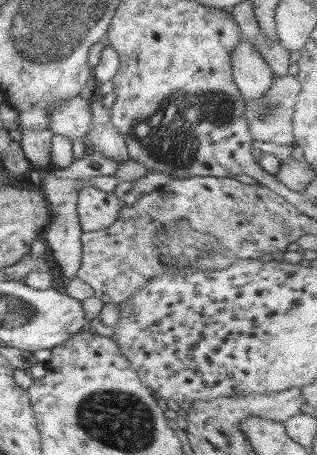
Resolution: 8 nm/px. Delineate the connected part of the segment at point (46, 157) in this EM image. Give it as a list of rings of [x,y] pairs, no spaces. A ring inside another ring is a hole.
[[[20,126],[17,130],[22,133],[20,145],[25,158],[35,169],[43,172],[51,159],[54,132],[49,129],[35,130],[34,128],[20,128]]]

